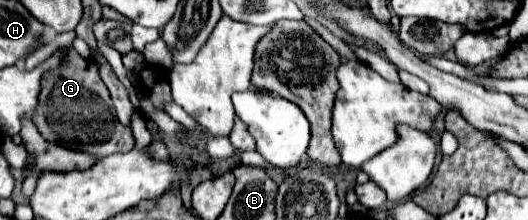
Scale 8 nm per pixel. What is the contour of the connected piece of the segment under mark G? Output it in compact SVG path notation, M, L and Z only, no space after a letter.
M67 48L59 66L47 70L41 78L39 106L33 114L35 126L45 140L57 142L59 146L89 152L97 158L127 152L135 146L131 128L121 126L111 104L107 86L99 76L99 66L91 58L83 58L75 48Z

